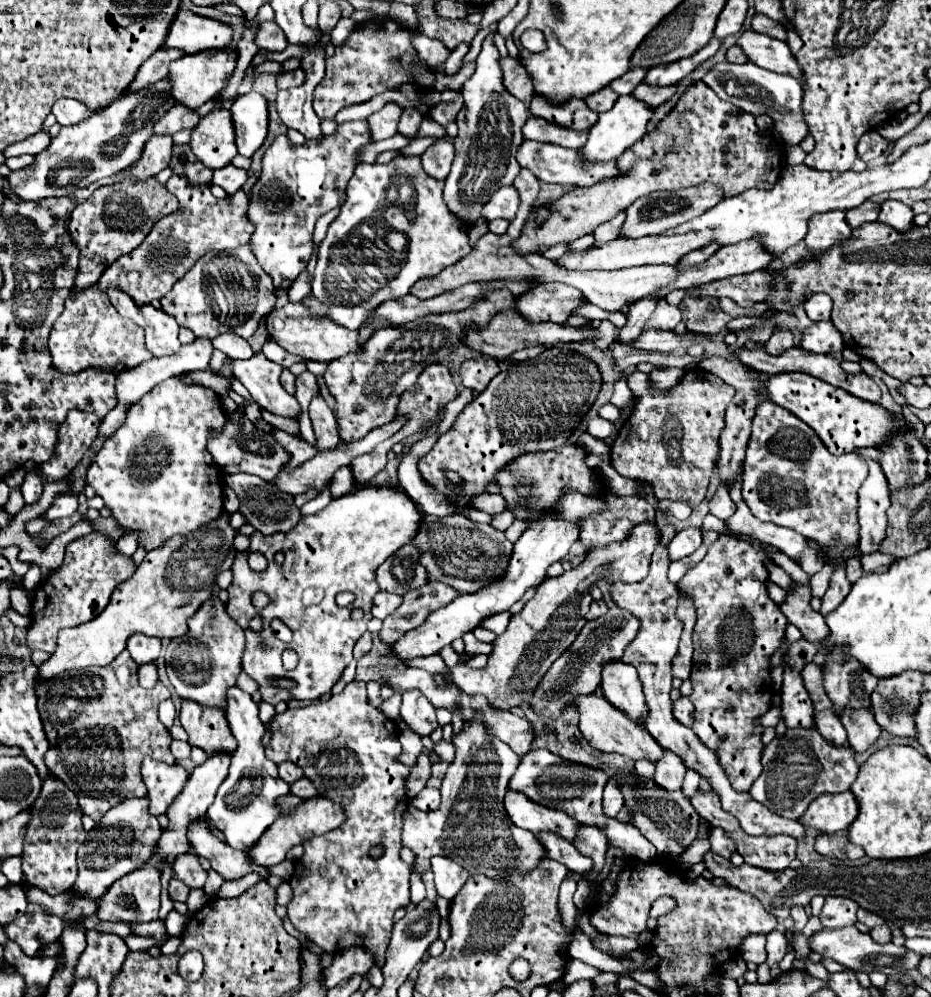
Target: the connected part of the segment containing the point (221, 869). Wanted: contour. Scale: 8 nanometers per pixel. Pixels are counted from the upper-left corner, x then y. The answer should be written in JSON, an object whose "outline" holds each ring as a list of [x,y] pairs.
{"outline":[[[205,819],[203,823],[191,823],[191,831],[187,831],[187,835],[191,835],[191,847],[195,849],[193,853],[209,859],[211,867],[225,879],[241,879],[251,871],[257,871],[263,879],[269,877],[269,871],[265,867],[251,865],[247,861],[247,851],[235,851],[217,839]]]}

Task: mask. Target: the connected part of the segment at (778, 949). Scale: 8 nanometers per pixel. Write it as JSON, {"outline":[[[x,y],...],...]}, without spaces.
{"outline":[[[771,931],[767,935],[767,953],[769,953],[767,965],[771,969],[771,977],[777,979],[779,975],[783,975],[783,971],[779,969],[779,963],[787,953],[787,937],[781,931]]]}

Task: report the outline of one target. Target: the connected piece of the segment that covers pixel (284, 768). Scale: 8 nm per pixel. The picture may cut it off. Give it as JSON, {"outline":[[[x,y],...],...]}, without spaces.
{"outline":[[[285,761],[285,763],[279,763],[279,777],[283,777],[285,783],[293,783],[299,777],[303,777],[303,771],[295,763]]]}

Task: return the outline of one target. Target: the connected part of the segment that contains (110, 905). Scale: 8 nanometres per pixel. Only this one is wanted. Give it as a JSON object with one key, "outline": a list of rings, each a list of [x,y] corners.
{"outline":[[[145,865],[139,871],[131,871],[131,875],[123,875],[123,879],[117,879],[103,893],[103,897],[99,899],[97,917],[101,921],[121,921],[121,923],[129,923],[129,925],[155,921],[159,917],[159,893],[161,893],[159,871],[155,871],[155,867]]]}

